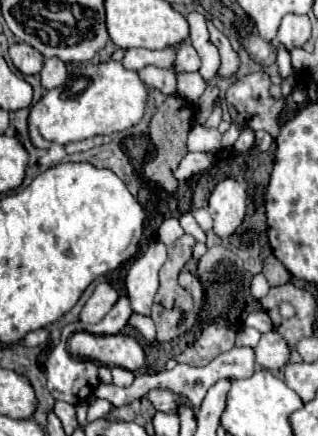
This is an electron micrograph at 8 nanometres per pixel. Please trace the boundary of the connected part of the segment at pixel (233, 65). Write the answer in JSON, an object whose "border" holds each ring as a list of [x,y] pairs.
{"border":[[[207,19],[206,24],[209,33],[211,33],[211,41],[215,43],[215,47],[217,47],[219,53],[221,53],[221,67],[219,67],[217,75],[223,77],[223,79],[231,79],[231,77],[235,77],[235,73],[237,73],[237,69],[239,69],[239,65],[241,65],[241,63],[239,63],[239,55],[233,51],[229,39],[215,29],[211,19]]]}

